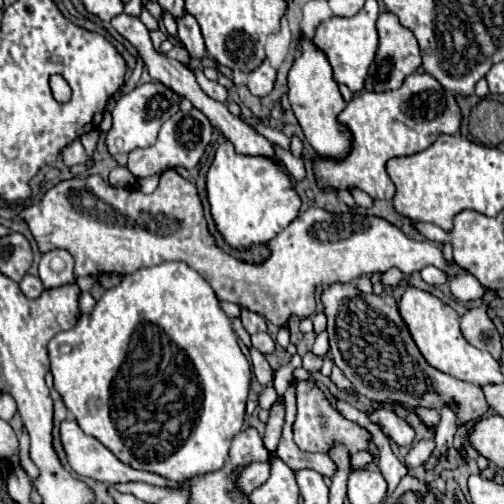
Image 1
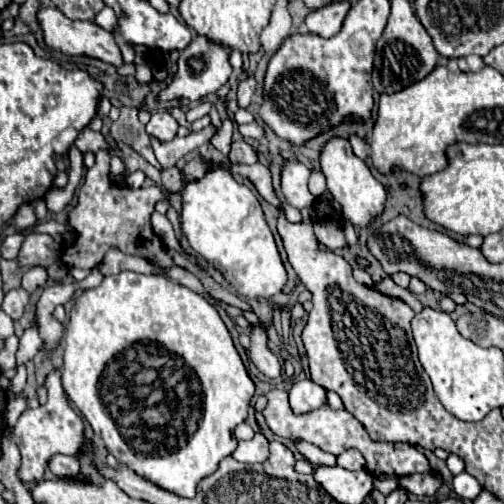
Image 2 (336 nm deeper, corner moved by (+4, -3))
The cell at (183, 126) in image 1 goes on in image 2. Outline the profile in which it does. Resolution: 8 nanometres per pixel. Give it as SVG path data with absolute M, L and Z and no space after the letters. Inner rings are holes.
M154 112L150 122L146 124L146 132L160 142L170 142L178 132L178 122L170 112Z

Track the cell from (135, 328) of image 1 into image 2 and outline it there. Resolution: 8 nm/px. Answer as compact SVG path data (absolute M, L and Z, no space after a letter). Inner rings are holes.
M120 272L120 274L116 274L116 276L106 276L106 278L102 280L102 284L100 284L100 286L90 288L90 290L84 290L84 292L82 292L82 296L78 296L78 298L76 298L76 302L74 302L74 306L72 306L72 310L70 310L70 324L68 324L68 328L66 328L66 336L64 336L62 386L64 386L66 394L68 394L68 398L70 398L70 402L72 402L72 404L82 412L82 416L88 420L88 424L94 428L94 432L102 436L102 440L104 440L104 444L106 444L106 448L108 448L108 452L110 452L112 456L116 456L122 464L126 464L130 470L134 470L134 472L136 472L136 474L140 474L142 478L146 478L146 480L150 480L150 482L158 484L158 486L160 486L160 488L164 488L164 490L170 490L170 492L174 492L174 494L178 494L178 496L186 496L186 498L192 498L192 496L196 494L196 484L198 484L204 476L210 476L210 474L218 468L218 462L220 462L222 458L230 456L230 454L236 450L236 438L232 436L232 430L234 430L240 422L244 422L244 420L246 420L248 406L250 406L250 400L252 400L252 396L254 396L254 382L250 380L248 370L244 368L244 362L242 362L242 358L240 358L238 350L234 348L234 342L232 342L232 338L230 338L230 332L228 332L226 324L222 322L220 314L216 312L214 304L210 304L206 298L202 298L202 296L194 294L192 290L188 290L188 288L186 288L186 286L182 286L182 284L172 282L170 278L166 278L166 276L162 276L162 274L136 274L136 272Z

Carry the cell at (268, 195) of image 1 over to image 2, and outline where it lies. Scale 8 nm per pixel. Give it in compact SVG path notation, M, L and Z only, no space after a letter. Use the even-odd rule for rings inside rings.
M210 164L200 182L188 182L182 192L182 232L192 250L206 262L216 264L230 286L246 298L272 298L286 284L286 270L280 260L274 236L264 220L256 194L234 180L224 166Z

